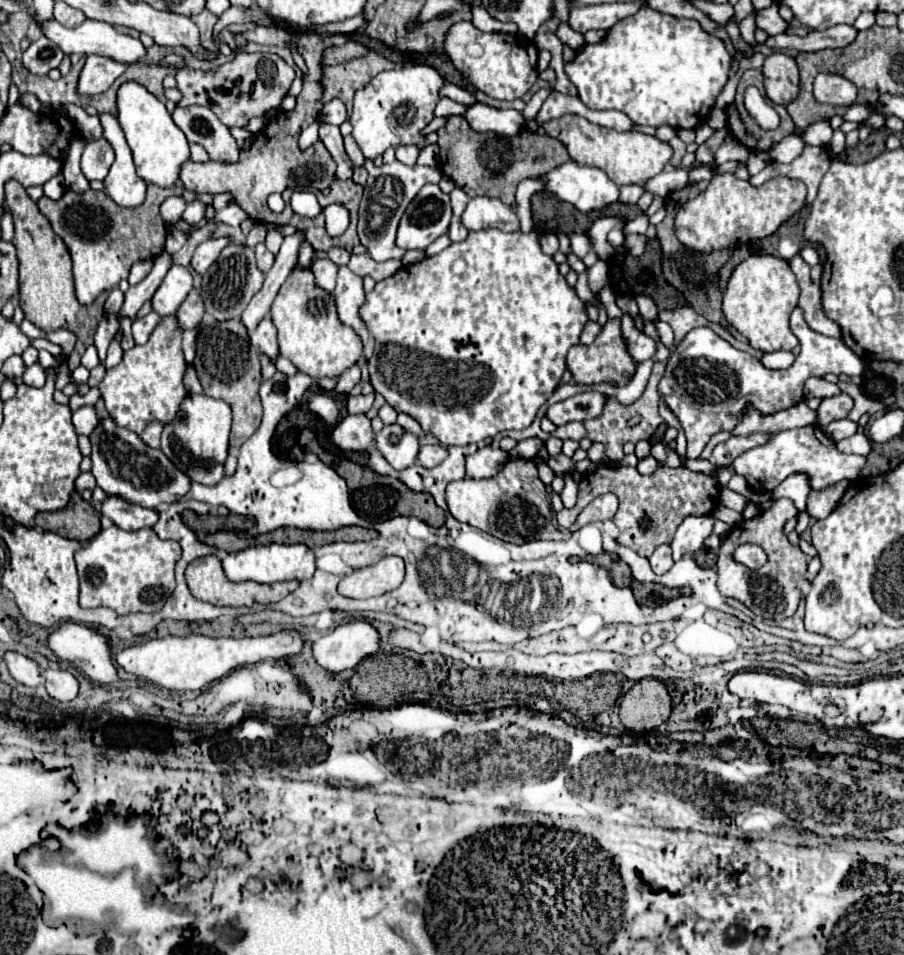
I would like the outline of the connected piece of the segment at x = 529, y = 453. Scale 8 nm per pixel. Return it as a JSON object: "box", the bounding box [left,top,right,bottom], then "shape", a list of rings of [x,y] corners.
{"box":[509,438,545,458],"shape":[[[529,438],[529,440],[521,440],[517,442],[517,446],[509,452],[511,458],[535,458],[539,454],[539,450],[545,448],[545,442],[541,438]]]}

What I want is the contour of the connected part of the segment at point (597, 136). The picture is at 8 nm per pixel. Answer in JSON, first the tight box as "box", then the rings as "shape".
{"box":[543,114,673,184],"shape":[[[565,114],[561,118],[549,120],[543,124],[545,132],[551,138],[557,138],[565,144],[571,160],[583,164],[583,166],[599,166],[607,172],[607,176],[619,184],[645,184],[649,178],[663,172],[663,168],[669,164],[673,150],[667,142],[661,142],[655,136],[641,134],[641,132],[617,132],[605,126],[597,126],[587,122],[585,118],[577,114]]]}

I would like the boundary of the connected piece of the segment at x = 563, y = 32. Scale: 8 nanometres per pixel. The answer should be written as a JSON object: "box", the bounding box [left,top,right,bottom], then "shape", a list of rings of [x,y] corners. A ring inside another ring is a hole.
{"box":[557,24,585,50],"shape":[[[561,24],[561,26],[559,26],[559,30],[557,30],[557,36],[559,36],[559,40],[561,40],[563,44],[567,44],[567,46],[569,46],[569,48],[573,48],[573,50],[579,50],[579,48],[585,44],[583,36],[581,36],[579,32],[571,30],[571,26],[569,26],[569,24]]]}

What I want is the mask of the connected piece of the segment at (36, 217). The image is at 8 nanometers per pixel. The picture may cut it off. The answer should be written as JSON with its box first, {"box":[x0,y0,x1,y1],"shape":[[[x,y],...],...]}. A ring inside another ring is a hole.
{"box":[5,180,107,370],"shape":[[[11,180],[5,186],[5,202],[13,216],[15,224],[15,236],[13,246],[17,250],[19,260],[19,306],[29,322],[33,322],[43,332],[53,332],[59,328],[71,330],[77,336],[75,350],[69,356],[69,368],[75,370],[79,366],[79,360],[89,344],[93,344],[93,334],[103,318],[103,302],[107,298],[107,292],[101,294],[101,304],[81,306],[75,298],[73,288],[73,276],[71,276],[71,256],[65,248],[63,240],[51,230],[51,224],[43,214],[39,214],[37,204],[27,196],[25,188]]]}

